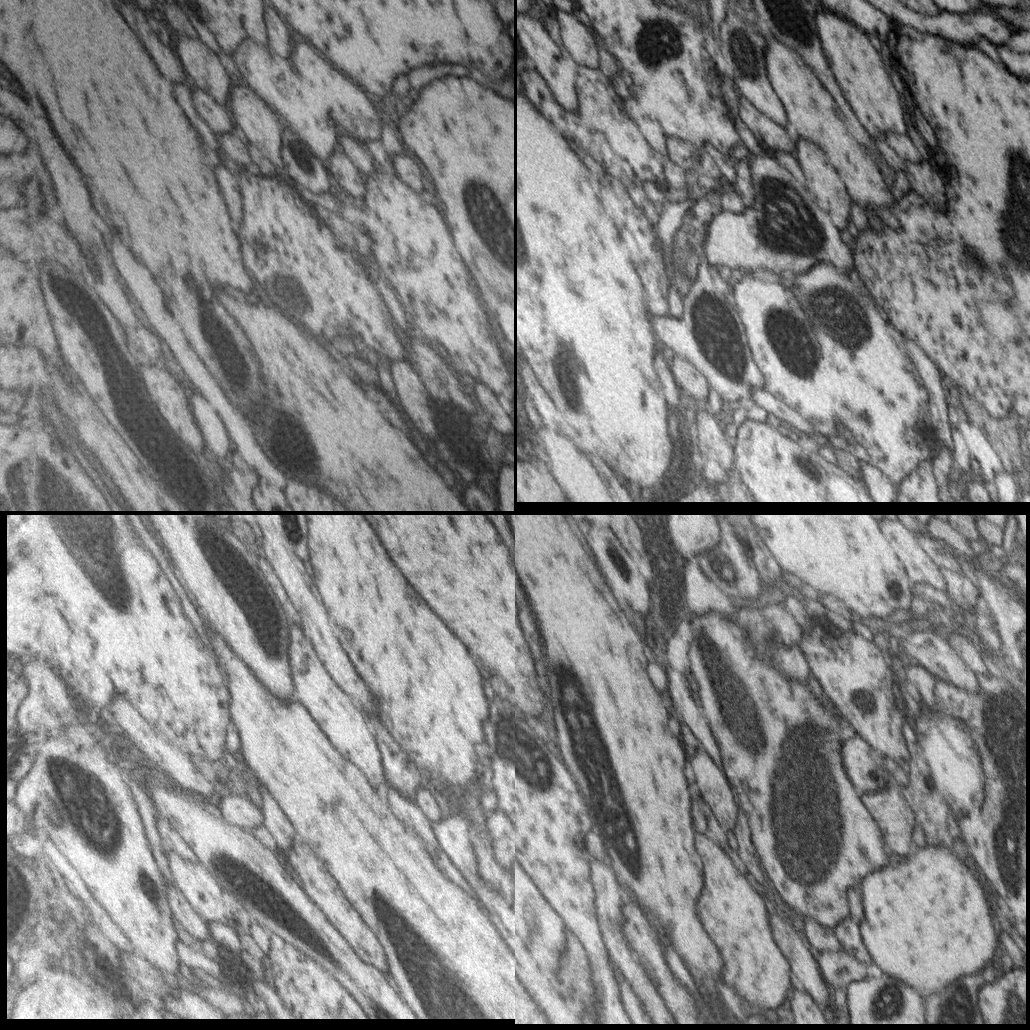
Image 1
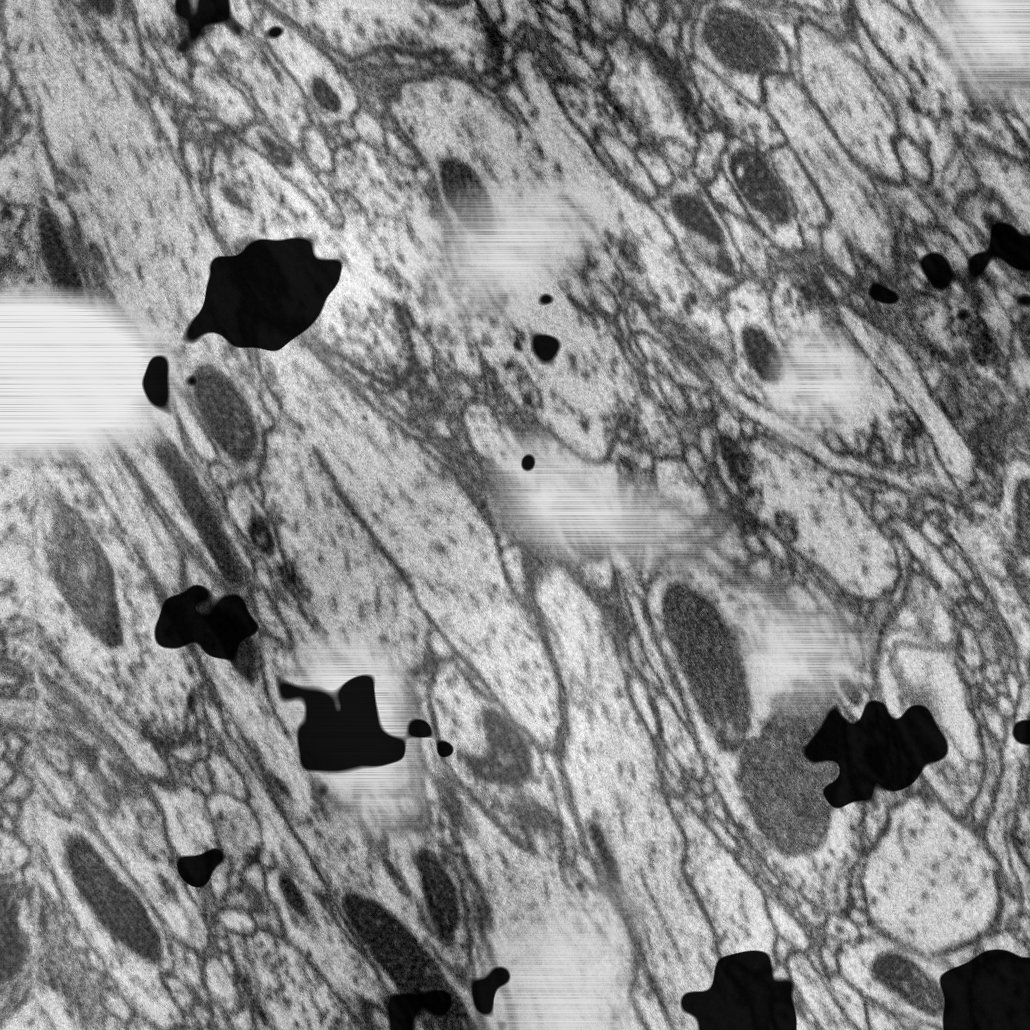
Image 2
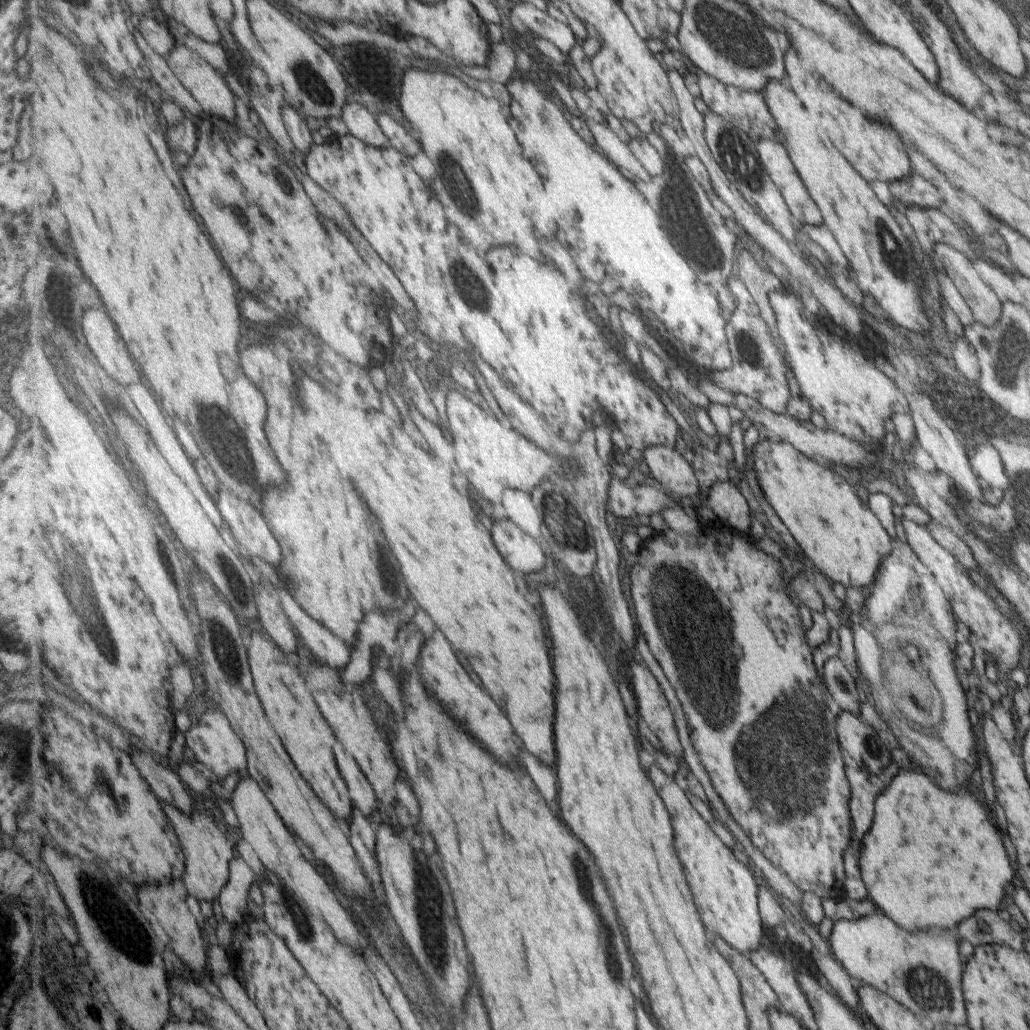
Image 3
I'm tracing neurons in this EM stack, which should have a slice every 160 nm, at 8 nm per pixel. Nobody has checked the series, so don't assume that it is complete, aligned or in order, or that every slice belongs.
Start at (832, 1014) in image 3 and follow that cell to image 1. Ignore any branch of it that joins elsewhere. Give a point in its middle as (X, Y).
(807, 974)

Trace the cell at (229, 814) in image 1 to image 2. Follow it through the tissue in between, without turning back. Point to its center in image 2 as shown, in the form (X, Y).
(226, 776)

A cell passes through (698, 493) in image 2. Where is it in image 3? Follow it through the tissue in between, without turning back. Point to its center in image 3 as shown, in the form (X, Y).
(675, 472)

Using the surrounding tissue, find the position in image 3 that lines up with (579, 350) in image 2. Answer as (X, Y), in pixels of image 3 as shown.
(579, 350)

